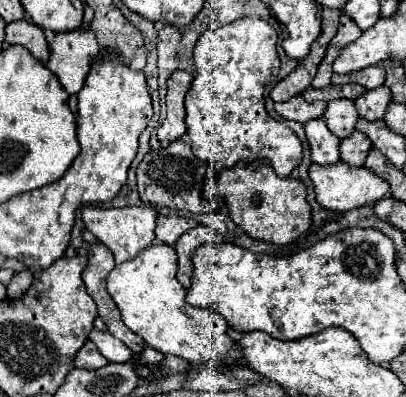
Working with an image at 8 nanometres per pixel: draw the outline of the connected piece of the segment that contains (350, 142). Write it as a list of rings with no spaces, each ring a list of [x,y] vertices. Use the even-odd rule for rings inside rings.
[[[355,131],[353,135],[341,141],[341,161],[353,167],[363,167],[369,149],[371,149],[371,141],[367,141],[363,133]]]

